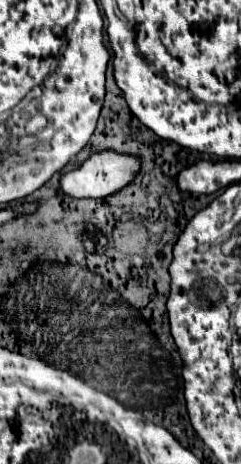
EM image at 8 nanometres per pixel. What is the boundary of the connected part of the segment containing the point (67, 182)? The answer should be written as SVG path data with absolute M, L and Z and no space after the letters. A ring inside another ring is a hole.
M102 150L94 152L90 158L86 158L78 168L66 172L60 178L60 188L58 194L66 194L70 198L106 198L124 186L128 186L140 172L142 162L138 156L132 154L122 154L116 150Z

